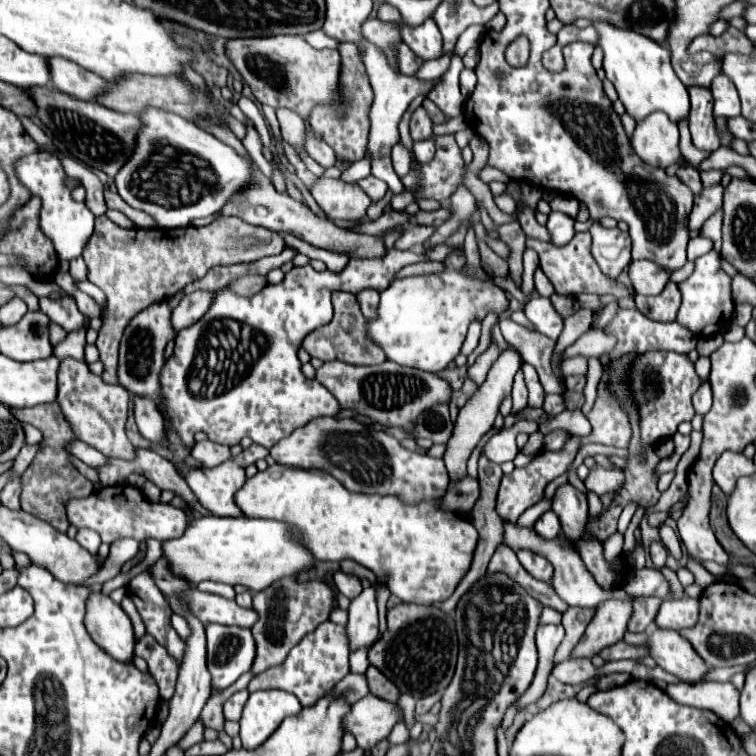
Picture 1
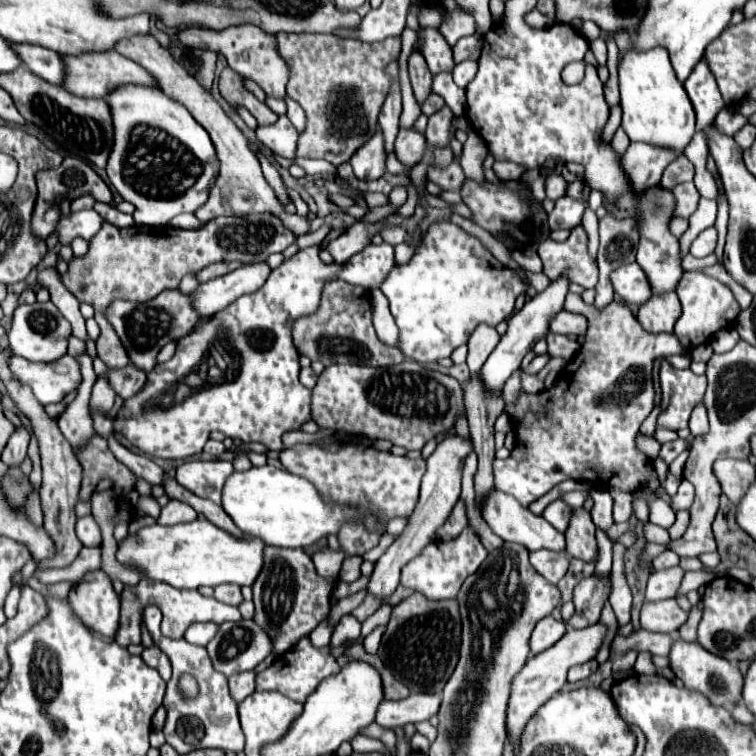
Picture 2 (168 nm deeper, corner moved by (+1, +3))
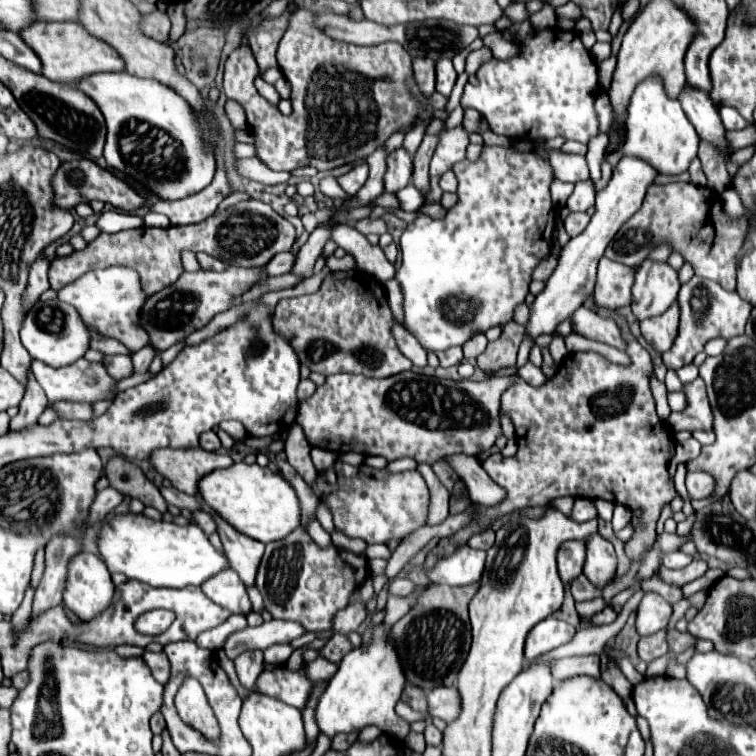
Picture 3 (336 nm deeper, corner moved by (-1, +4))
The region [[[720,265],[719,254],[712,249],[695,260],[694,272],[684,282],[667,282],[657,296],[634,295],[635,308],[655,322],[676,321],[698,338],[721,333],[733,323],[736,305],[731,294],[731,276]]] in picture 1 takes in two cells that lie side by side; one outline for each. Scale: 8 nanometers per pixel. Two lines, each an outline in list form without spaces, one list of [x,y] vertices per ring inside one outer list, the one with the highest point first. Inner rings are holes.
[[[714,249],[695,260],[694,272],[677,284],[680,289],[681,305],[676,322],[690,330],[696,337],[721,333],[733,323],[736,305],[731,294],[731,276],[720,267],[720,257]]]
[[[673,281],[657,296],[634,295],[635,308],[655,322],[674,322],[681,305],[680,289]]]

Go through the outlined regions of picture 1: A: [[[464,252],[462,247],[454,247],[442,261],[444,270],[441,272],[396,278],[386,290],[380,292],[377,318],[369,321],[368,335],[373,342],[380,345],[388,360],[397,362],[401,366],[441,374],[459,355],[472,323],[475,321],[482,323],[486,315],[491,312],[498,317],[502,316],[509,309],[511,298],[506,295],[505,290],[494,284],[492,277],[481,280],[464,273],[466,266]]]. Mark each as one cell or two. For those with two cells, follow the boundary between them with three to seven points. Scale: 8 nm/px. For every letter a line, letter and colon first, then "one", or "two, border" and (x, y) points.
A: one

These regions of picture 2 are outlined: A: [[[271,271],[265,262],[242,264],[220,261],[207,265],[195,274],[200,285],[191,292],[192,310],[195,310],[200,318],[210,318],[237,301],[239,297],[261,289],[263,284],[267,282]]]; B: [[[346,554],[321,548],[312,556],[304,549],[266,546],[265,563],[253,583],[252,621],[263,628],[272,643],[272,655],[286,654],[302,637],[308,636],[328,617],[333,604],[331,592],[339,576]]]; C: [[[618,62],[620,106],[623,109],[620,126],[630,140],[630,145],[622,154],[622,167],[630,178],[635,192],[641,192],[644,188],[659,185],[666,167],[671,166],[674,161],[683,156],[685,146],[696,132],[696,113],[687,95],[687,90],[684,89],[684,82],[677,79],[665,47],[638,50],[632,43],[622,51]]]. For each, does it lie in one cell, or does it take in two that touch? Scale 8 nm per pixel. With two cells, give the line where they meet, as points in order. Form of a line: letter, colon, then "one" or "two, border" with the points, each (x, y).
A: two, border (242, 264), (224, 274), (200, 283)
B: two, border (312, 556), (311, 560), (314, 569), (320, 575), (334, 581)
C: two, border (630, 142), (644, 141), (658, 146), (670, 146), (681, 152)

